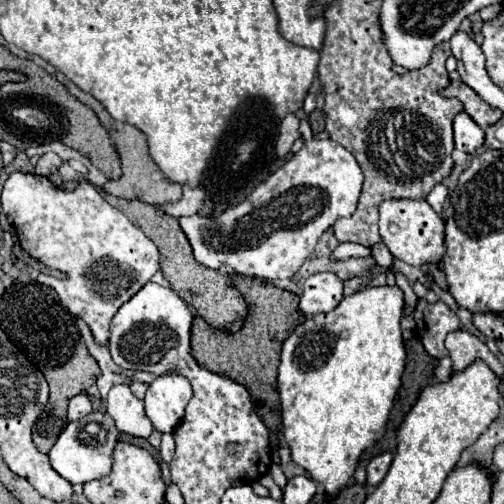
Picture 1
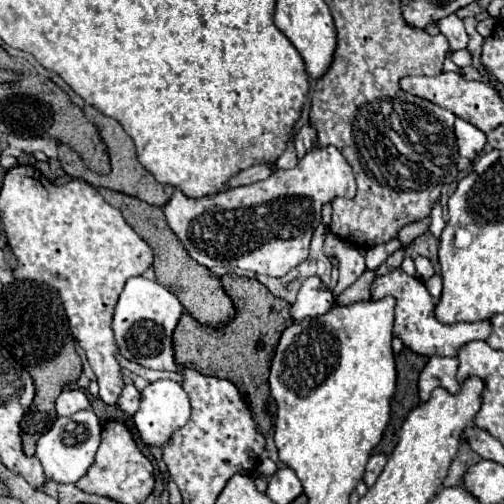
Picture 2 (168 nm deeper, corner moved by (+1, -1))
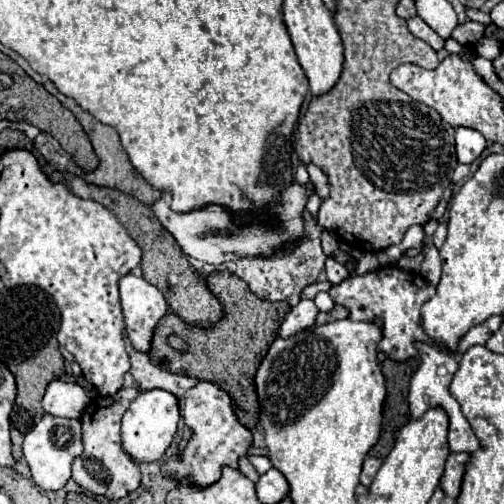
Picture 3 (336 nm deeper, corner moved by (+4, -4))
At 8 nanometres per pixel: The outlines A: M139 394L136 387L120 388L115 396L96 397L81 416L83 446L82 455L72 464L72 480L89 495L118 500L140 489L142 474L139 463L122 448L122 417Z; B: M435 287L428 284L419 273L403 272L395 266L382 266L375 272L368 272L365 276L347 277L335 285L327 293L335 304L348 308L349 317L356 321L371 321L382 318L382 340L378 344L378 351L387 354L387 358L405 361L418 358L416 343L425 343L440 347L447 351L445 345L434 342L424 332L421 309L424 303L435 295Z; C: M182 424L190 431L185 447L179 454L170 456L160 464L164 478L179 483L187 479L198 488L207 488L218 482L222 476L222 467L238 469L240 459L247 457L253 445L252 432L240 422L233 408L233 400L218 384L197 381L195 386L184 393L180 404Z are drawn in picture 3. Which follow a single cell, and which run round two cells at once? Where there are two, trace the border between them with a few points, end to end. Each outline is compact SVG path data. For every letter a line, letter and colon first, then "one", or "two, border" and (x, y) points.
A: one
B: one
C: one

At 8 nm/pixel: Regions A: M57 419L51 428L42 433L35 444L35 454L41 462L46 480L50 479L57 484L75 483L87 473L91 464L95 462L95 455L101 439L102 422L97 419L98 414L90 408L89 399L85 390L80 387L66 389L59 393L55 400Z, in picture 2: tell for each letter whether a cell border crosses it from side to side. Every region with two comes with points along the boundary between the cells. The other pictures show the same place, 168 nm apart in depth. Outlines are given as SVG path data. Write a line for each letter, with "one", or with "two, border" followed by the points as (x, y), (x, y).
A: two, border (89, 408), (83, 408), (70, 415), (58, 416)

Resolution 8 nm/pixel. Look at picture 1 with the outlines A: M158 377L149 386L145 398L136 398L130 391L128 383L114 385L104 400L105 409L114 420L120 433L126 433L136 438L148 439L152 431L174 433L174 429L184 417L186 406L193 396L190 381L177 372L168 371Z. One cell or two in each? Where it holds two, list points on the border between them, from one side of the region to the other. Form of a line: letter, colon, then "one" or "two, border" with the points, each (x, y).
A: two, border (143, 399), (145, 414), (154, 428)

